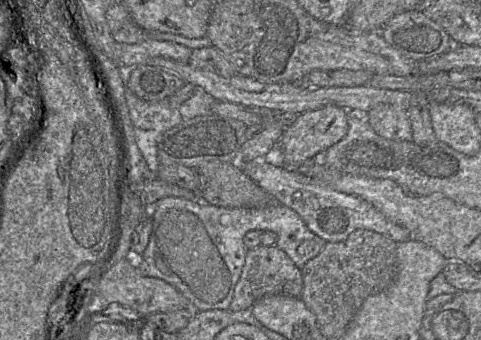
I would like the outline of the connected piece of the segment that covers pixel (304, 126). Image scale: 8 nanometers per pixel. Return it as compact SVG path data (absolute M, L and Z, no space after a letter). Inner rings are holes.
M326 105L297 115L290 120L279 140L283 151L283 167L298 170L306 162L313 160L317 154L341 141L348 130L348 110L335 105Z

